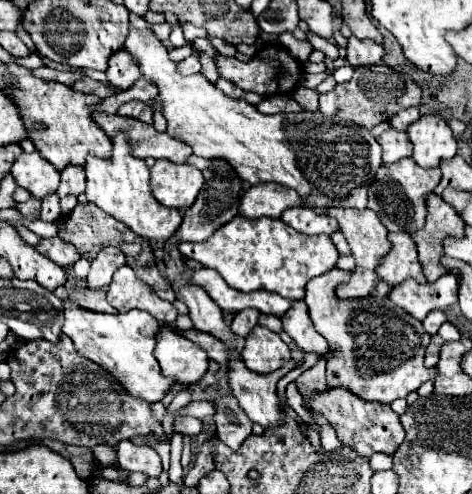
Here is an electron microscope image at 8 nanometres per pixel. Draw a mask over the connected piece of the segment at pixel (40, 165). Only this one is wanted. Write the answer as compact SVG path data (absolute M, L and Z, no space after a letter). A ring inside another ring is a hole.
M38 152L22 154L12 166L12 176L18 186L26 188L38 200L54 194L60 184L60 172Z

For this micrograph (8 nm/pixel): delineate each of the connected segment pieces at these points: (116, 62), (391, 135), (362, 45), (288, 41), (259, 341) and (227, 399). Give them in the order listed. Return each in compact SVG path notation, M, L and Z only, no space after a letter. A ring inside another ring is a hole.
M120 50L110 56L106 76L118 90L128 90L142 76L142 72L138 72L138 64L130 60L130 54L126 50Z
M390 128L388 132L380 134L378 144L382 146L382 164L394 164L400 158L408 158L412 154L412 144L406 132L398 132Z
M356 38L348 40L346 60L352 68L382 64L382 58L384 58L384 48L380 44L372 40L356 40Z
M280 34L280 44L292 54L292 58L296 58L296 60L302 62L302 64L308 60L310 52L314 50L308 42L300 42L300 40L296 40L292 34Z
M256 326L246 336L242 358L248 370L256 374L270 374L282 368L292 356L288 344L284 344L276 332L264 330L264 326Z
M226 394L216 400L216 434L232 450L238 450L242 442L252 434L252 420L246 412L238 408L238 400L232 394Z

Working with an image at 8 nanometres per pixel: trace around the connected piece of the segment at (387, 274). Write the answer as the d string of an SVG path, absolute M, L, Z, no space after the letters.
M390 232L388 240L392 248L386 258L378 262L376 274L390 286L396 286L406 278L414 278L418 284L426 284L422 264L418 260L418 248L412 236L406 232Z

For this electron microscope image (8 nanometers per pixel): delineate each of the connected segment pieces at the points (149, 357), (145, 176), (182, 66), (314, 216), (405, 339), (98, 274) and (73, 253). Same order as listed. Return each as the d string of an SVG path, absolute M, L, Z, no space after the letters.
M70 300L64 302L64 328L62 332L74 342L76 350L110 372L130 396L138 396L148 404L162 402L162 398L172 388L172 380L162 376L160 366L152 354L154 340L158 332L158 322L152 320L148 312L126 312L126 314L98 314L74 306Z
M120 132L114 138L114 150L110 160L90 156L86 162L86 196L92 204L98 204L100 210L114 216L122 224L126 224L132 232L146 238L152 250L164 248L164 242L178 230L182 224L182 214L176 208L162 206L150 192L150 170L144 160L134 158L130 152L130 144L126 144L126 136Z
M190 56L190 58L182 60L182 62L178 62L176 68L182 74L198 74L200 72L200 60L198 60L198 56Z
M288 208L284 214L282 214L282 220L292 226L294 230L306 234L306 236L314 236L314 234L334 234L338 232L338 220L326 216L326 214L320 214L312 208Z
M330 270L306 286L306 306L314 328L326 338L330 350L326 356L326 382L330 386L348 386L356 396L368 402L392 404L396 398L406 398L424 382L434 380L438 368L424 366L424 352L430 344L430 334L402 308L390 304L388 298L358 298L338 300L336 286L350 279L351 271Z
M102 248L102 252L92 260L86 284L92 290L104 290L112 282L112 274L124 266L126 256L118 248Z
M60 236L42 238L40 244L34 246L34 248L36 248L42 256L54 260L54 262L56 262L58 266L62 266L62 268L70 268L70 266L80 258L78 250L76 250L72 244L64 242Z

